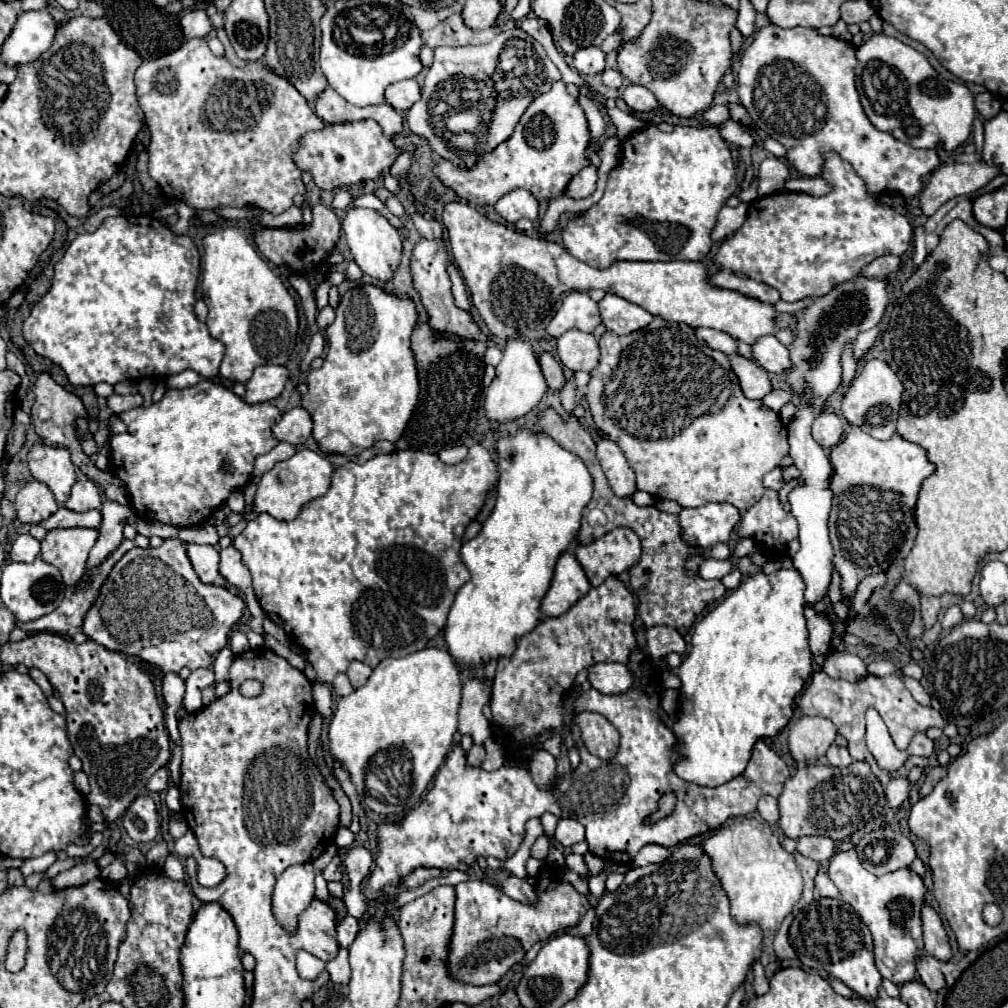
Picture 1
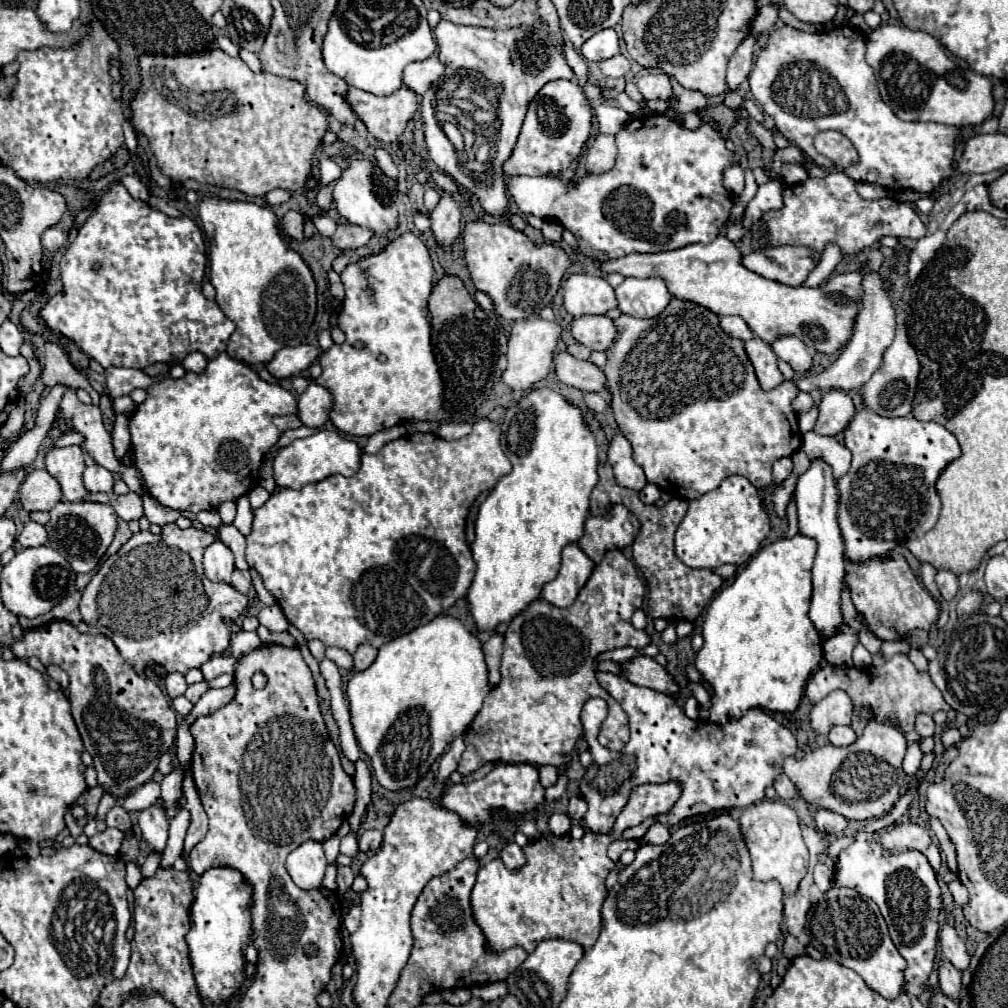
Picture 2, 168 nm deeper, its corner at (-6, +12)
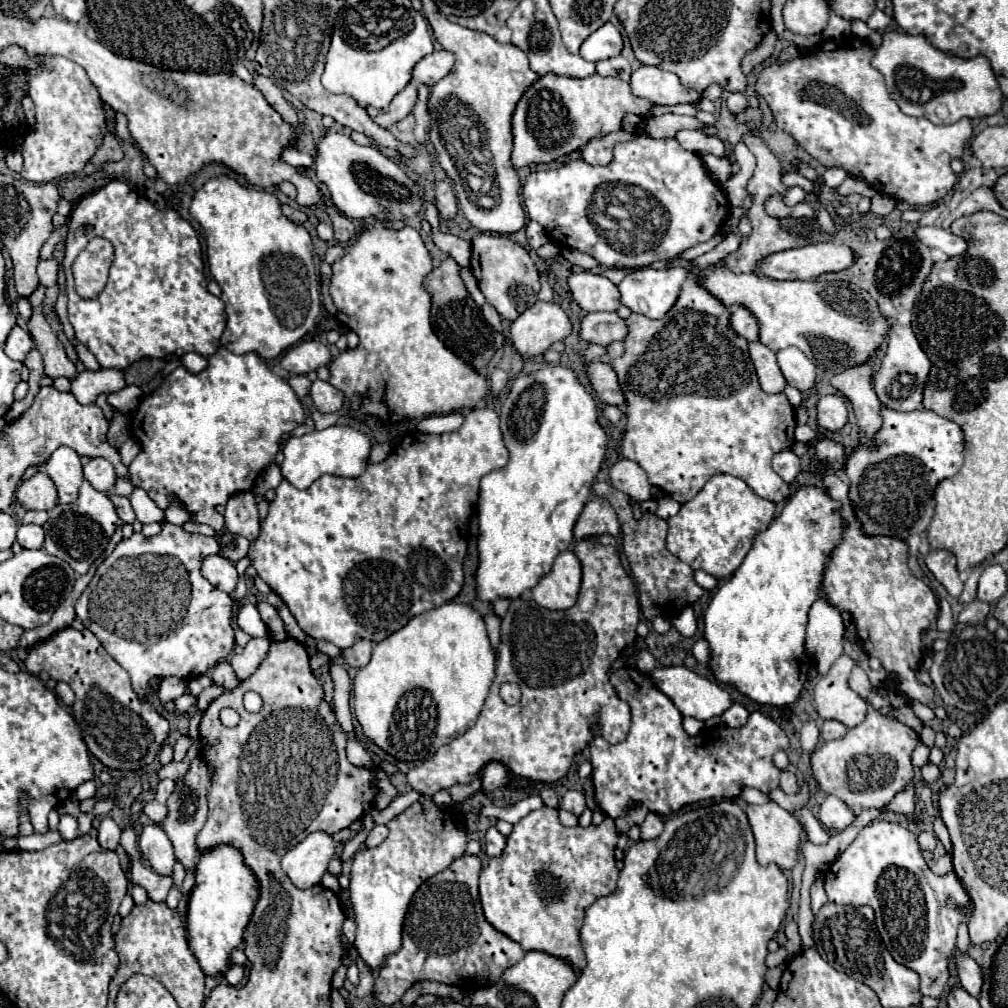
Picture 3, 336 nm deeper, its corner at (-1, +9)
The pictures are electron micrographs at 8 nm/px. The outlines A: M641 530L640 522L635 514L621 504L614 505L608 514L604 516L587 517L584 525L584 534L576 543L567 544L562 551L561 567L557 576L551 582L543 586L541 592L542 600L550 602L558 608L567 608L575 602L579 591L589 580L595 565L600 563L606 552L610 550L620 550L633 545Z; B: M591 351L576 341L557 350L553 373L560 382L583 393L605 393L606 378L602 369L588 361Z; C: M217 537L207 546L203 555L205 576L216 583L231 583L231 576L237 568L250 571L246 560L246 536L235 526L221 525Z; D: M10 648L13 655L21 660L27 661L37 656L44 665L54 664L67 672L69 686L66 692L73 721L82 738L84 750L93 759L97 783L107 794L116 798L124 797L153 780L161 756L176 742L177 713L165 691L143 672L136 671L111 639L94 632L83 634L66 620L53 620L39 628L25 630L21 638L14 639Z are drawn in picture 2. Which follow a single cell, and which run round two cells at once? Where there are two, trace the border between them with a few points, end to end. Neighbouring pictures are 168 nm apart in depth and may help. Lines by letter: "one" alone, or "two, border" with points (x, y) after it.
A: two, border (576, 542), (580, 549), (595, 564)
B: two, border (564, 349), (575, 357), (587, 361)
C: two, border (217, 537), (230, 549), (233, 555), (233, 564), (236, 567)
D: one

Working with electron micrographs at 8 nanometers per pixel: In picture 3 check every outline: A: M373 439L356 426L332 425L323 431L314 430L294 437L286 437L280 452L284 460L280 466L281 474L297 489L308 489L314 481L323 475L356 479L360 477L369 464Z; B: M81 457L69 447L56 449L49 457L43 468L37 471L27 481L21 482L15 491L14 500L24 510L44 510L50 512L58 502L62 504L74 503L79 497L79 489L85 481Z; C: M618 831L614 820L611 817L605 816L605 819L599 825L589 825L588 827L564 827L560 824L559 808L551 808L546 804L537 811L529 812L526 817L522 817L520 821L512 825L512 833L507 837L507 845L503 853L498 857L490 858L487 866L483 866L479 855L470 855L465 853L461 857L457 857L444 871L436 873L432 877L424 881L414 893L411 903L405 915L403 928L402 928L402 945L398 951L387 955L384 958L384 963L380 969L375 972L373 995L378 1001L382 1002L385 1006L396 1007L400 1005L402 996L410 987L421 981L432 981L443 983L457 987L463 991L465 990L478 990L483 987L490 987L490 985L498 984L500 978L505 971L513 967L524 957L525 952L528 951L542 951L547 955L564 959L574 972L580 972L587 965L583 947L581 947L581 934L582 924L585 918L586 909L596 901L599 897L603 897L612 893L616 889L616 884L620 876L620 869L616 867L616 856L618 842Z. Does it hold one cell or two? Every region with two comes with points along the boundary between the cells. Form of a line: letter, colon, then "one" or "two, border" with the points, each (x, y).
A: one
B: two, border (42, 469), (53, 482), (59, 501)
C: two, border (483, 866), (478, 875), (478, 893), (483, 915), (496, 928), (515, 940), (524, 952)

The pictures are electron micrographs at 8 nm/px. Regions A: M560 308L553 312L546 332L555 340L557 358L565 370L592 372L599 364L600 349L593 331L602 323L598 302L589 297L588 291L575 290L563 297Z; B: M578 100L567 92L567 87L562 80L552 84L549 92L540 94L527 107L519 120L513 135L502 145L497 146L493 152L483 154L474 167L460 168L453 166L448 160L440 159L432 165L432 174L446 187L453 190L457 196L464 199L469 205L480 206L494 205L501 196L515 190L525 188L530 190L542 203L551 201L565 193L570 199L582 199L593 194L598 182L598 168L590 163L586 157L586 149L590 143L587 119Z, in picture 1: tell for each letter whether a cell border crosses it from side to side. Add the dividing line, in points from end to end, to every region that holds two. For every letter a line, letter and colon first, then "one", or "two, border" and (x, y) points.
A: two, border (592, 333), (571, 328), (567, 329), (555, 340)
B: two, border (589, 162), (568, 182), (564, 192)

